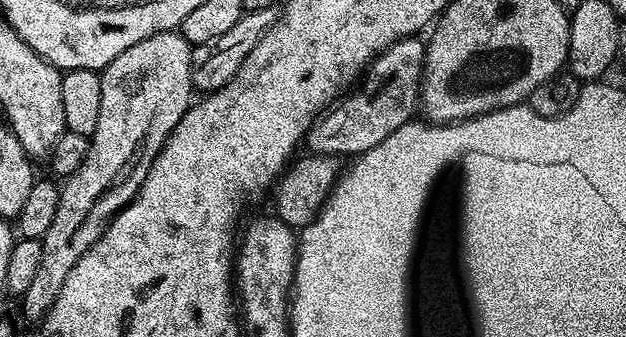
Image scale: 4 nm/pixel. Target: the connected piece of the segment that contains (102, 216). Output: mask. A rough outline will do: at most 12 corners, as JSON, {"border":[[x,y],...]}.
{"border":[[178,30],[101,72],[84,160],[62,181],[21,298],[42,317],[139,195],[193,103]]}

